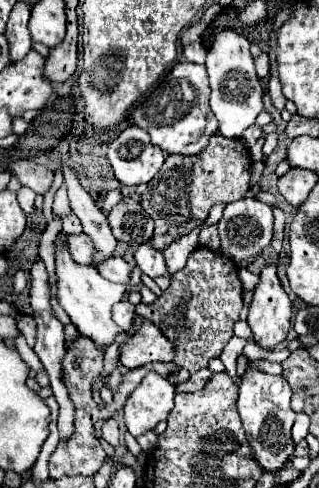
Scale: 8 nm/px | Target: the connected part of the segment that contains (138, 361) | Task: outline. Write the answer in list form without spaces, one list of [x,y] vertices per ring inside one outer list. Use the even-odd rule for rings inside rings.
[[[143,319],[139,331],[121,347],[121,365],[125,369],[137,369],[153,361],[173,361],[173,355],[173,343],[159,331],[159,327]]]

